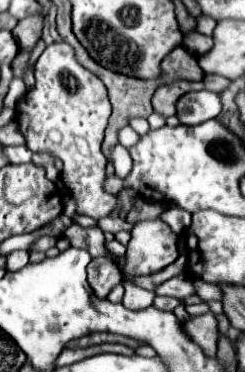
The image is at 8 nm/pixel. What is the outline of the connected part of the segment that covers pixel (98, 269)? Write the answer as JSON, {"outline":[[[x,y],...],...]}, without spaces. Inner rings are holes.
{"outline":[[[94,258],[88,264],[88,282],[96,298],[106,298],[110,290],[122,282],[122,272],[116,262],[108,258]]]}

